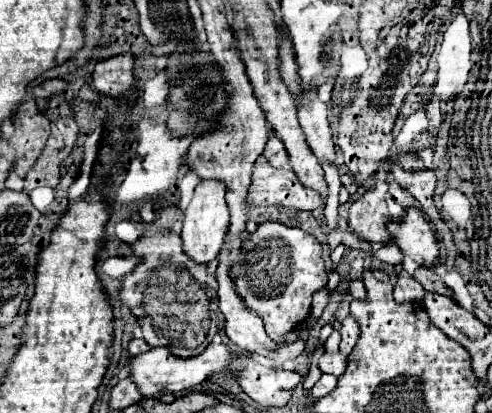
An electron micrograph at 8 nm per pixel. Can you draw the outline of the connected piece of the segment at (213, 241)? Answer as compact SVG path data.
M201 181L195 187L195 195L185 211L181 239L183 239L183 253L189 255L195 263L209 263L213 261L223 245L223 237L229 225L229 207L225 203L225 185L219 181Z

